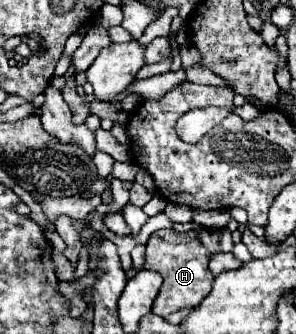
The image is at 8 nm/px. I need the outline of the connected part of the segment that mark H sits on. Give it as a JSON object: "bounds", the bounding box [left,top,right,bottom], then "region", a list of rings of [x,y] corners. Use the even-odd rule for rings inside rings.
{"bounds":[144,229,214,317],"region":[[[162,229],[156,231],[146,245],[146,261],[144,269],[148,271],[158,271],[164,279],[162,289],[154,301],[152,313],[160,317],[168,317],[174,311],[180,309],[194,309],[202,303],[202,299],[210,293],[210,285],[214,281],[214,275],[208,269],[212,253],[206,251],[206,247],[200,243],[196,231],[186,231],[178,233],[174,229]]]}

